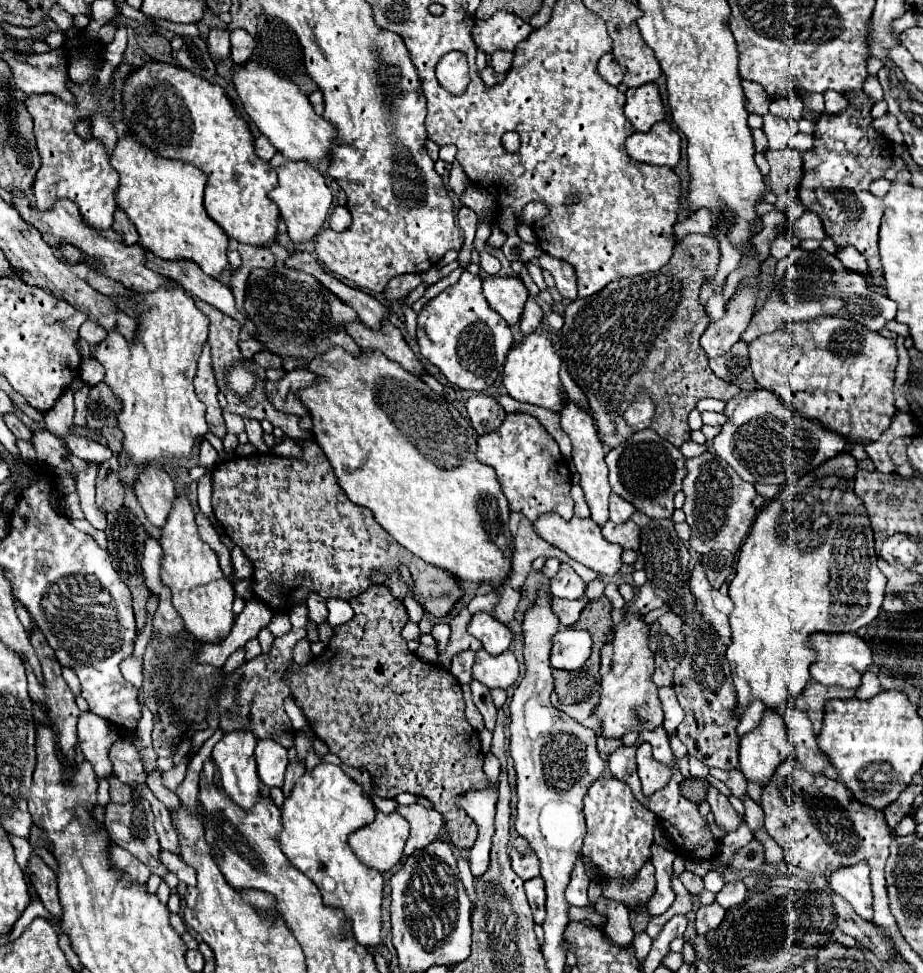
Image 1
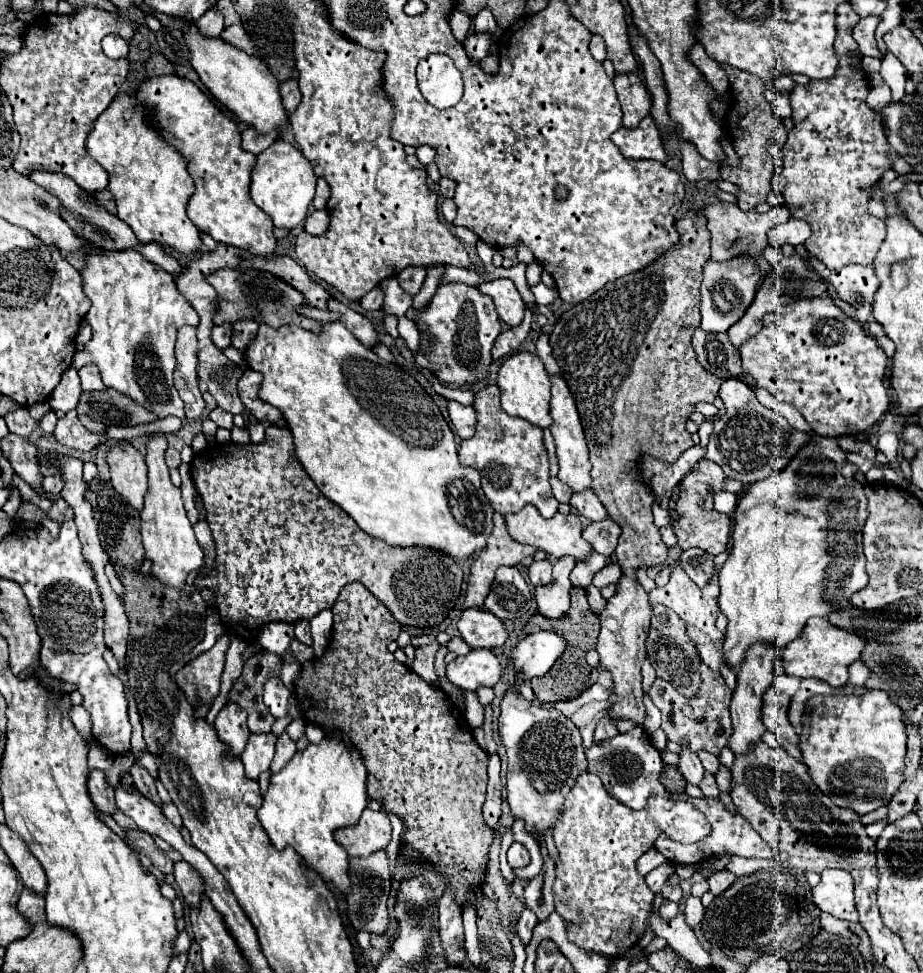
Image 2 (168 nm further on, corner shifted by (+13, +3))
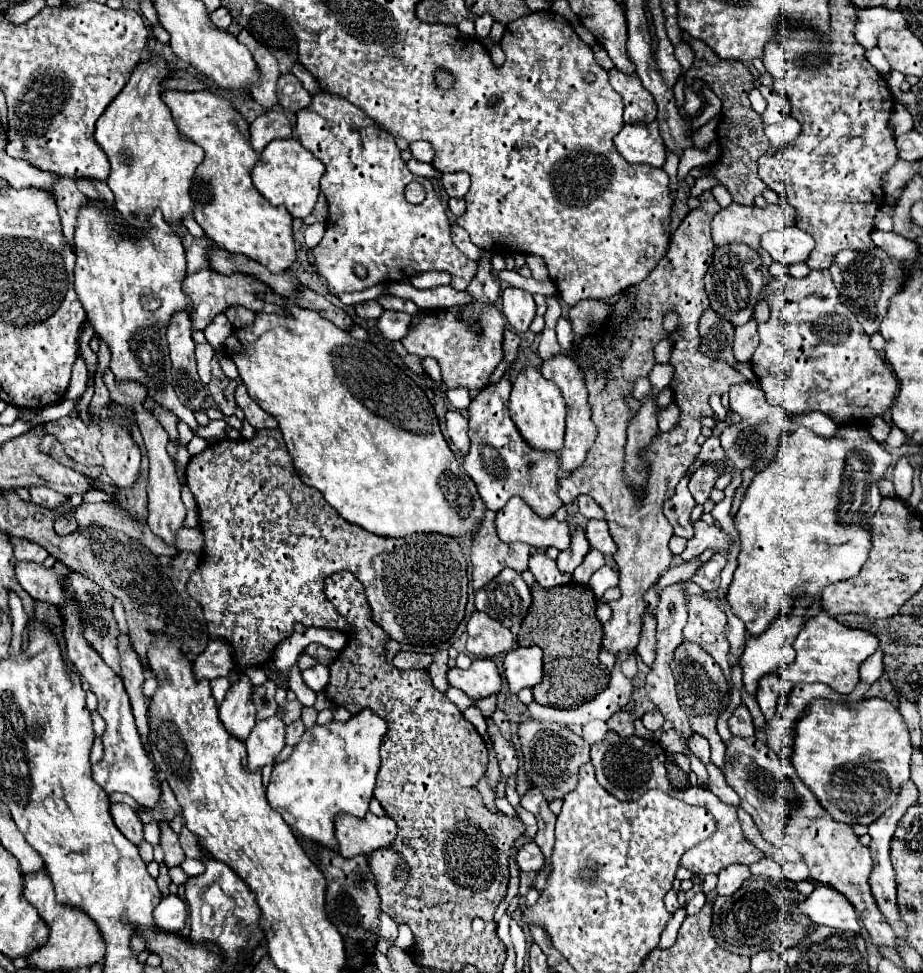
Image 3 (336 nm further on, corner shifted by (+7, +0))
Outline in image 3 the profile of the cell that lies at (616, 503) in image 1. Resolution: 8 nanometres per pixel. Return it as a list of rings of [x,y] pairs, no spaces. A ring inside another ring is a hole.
[[[580,495],[580,497],[578,497],[578,507],[580,507],[580,513],[582,513],[586,519],[604,519],[602,507],[600,507],[594,499],[590,499],[590,497],[586,497],[586,495]]]

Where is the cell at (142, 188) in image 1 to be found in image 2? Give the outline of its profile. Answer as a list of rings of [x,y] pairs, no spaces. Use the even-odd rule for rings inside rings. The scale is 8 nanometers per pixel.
[[[120,94],[98,116],[86,138],[88,154],[108,172],[108,190],[118,206],[118,218],[124,220],[140,242],[166,244],[180,254],[192,254],[200,248],[200,232],[186,216],[186,204],[194,194],[186,158],[174,146],[164,144],[162,136],[146,122],[146,106],[134,96]]]

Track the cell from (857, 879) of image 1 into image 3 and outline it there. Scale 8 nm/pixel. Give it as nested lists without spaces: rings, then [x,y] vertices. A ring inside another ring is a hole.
[[[816,885],[808,899],[800,903],[800,911],[804,911],[804,915],[808,915],[816,925],[828,925],[852,933],[860,931],[852,903],[844,893],[830,885]]]

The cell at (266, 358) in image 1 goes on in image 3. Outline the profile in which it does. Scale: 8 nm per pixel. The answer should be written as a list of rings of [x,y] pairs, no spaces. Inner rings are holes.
[[[232,307],[232,311],[226,311],[226,317],[230,319],[230,323],[234,325],[234,329],[242,329],[246,327],[248,323],[254,321],[256,313],[254,311],[248,311],[244,307]]]

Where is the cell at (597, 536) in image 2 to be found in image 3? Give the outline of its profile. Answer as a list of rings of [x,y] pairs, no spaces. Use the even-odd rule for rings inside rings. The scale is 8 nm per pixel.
[[[588,521],[586,537],[590,541],[590,547],[604,553],[604,555],[614,555],[618,551],[618,547],[616,547],[616,543],[608,531],[606,521]]]

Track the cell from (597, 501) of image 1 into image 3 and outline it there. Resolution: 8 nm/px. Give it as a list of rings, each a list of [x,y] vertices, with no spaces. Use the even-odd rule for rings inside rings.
[[[558,355],[552,357],[550,361],[544,361],[542,365],[542,375],[546,379],[550,379],[552,383],[556,383],[566,399],[566,437],[564,437],[564,447],[560,449],[560,467],[568,473],[580,469],[588,457],[588,451],[592,449],[592,443],[596,441],[596,427],[590,419],[590,407],[588,407],[588,393],[584,387],[584,379],[580,375],[580,369],[576,367],[576,363],[572,363],[572,359],[568,359],[566,355]]]

